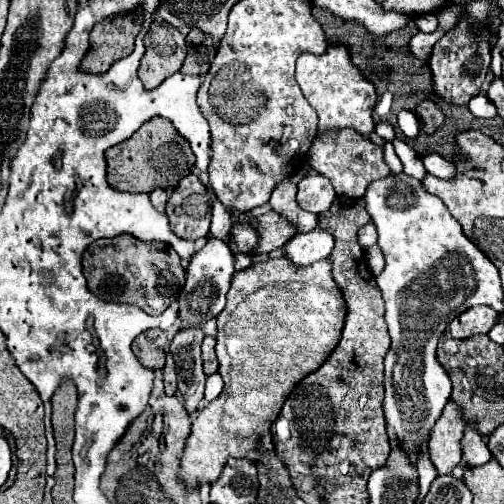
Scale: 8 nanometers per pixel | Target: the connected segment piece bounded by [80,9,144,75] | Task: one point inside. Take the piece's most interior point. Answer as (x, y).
(111, 39)

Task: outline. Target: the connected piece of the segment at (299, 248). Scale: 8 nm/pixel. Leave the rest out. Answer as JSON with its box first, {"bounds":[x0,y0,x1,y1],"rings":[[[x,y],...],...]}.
{"bounds":[286,225,334,265],"rings":[[[316,225],[312,233],[298,233],[286,245],[286,257],[292,259],[296,265],[310,265],[320,259],[326,259],[334,249],[334,237]]]}

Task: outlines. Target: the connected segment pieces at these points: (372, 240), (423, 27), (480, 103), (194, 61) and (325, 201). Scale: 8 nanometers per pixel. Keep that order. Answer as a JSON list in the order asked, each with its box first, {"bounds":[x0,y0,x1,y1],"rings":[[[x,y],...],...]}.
[{"bounds":[358,223,378,249],"rings":[[[374,223],[364,225],[364,227],[358,231],[358,239],[360,239],[360,245],[362,245],[364,249],[376,245],[376,241],[378,241],[378,233],[376,233],[376,229],[374,229]]]},{"bounds":[416,13,438,33],"rings":[[[426,13],[426,15],[416,19],[416,27],[424,33],[434,33],[438,29],[438,19],[434,13]]]},{"bounds":[468,95,496,119],"rings":[[[486,95],[472,97],[472,99],[470,99],[470,103],[468,103],[468,109],[472,111],[472,115],[482,117],[482,119],[492,119],[492,117],[496,117],[494,103],[492,103]]]},{"bounds":[182,27,216,75],"rings":[[[194,27],[188,35],[186,35],[186,49],[188,55],[184,59],[182,65],[182,73],[186,75],[206,75],[210,69],[210,63],[216,55],[216,47],[214,41],[208,33],[200,31],[198,27]]]},{"bounds":[296,173,336,213],"rings":[[[312,173],[300,181],[296,201],[304,211],[322,213],[332,205],[334,197],[336,193],[330,181],[318,173]]]}]

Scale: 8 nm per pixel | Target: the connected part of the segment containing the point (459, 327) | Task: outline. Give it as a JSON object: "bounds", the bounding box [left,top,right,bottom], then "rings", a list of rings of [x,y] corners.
{"bounds":[448,307,498,339],"rings":[[[472,307],[460,313],[448,327],[454,339],[468,339],[478,333],[488,333],[498,323],[498,313],[492,307]]]}

